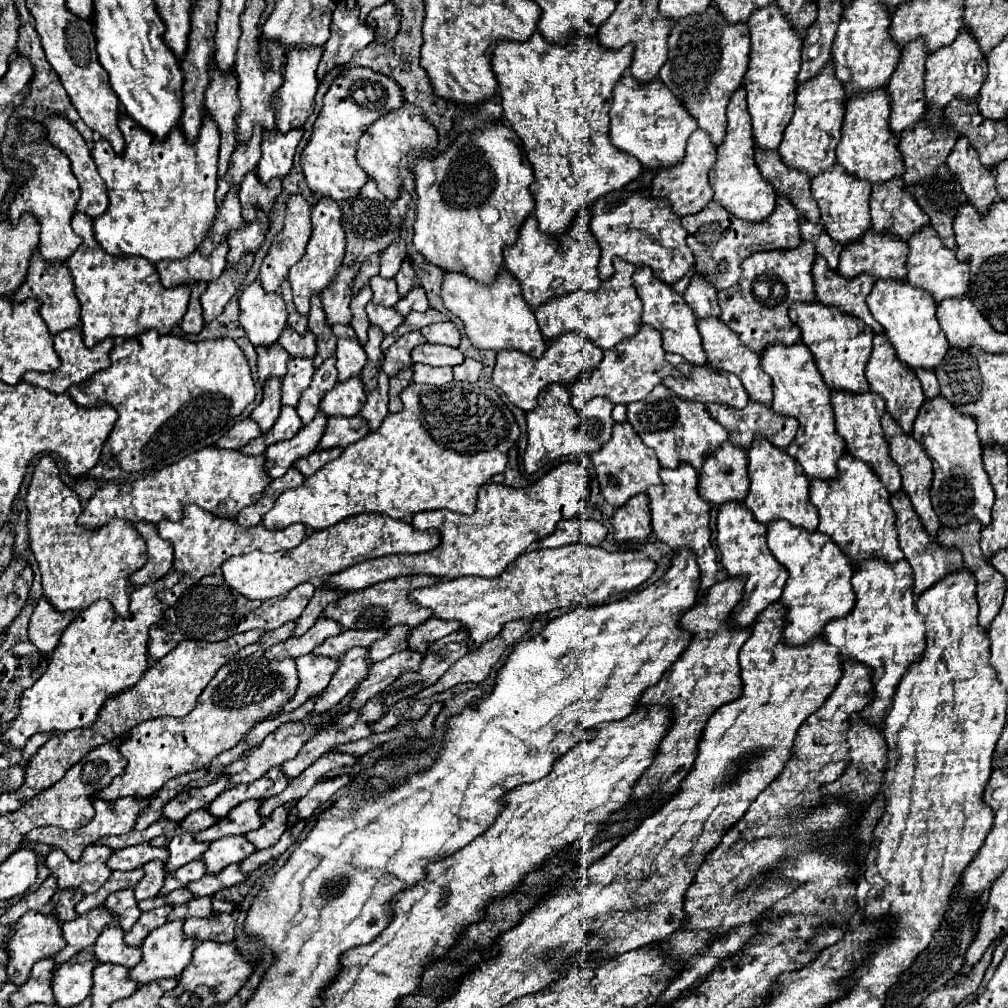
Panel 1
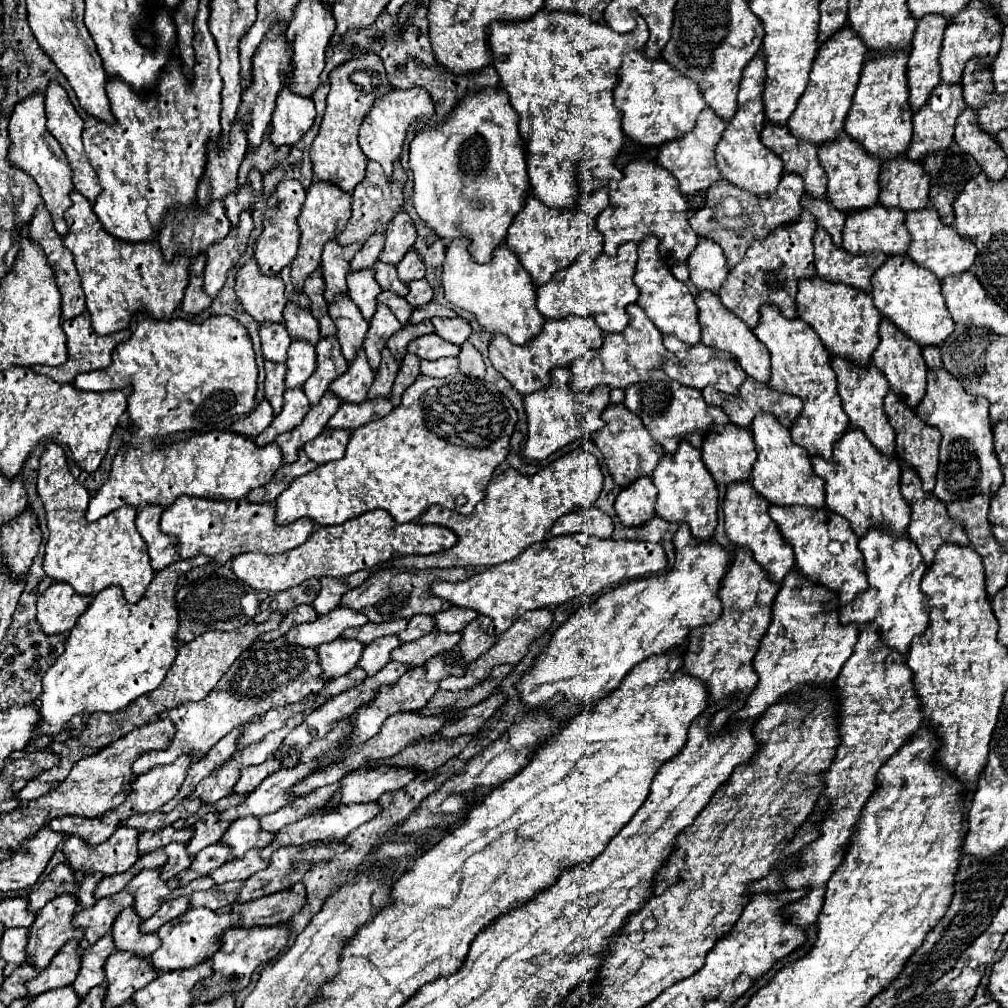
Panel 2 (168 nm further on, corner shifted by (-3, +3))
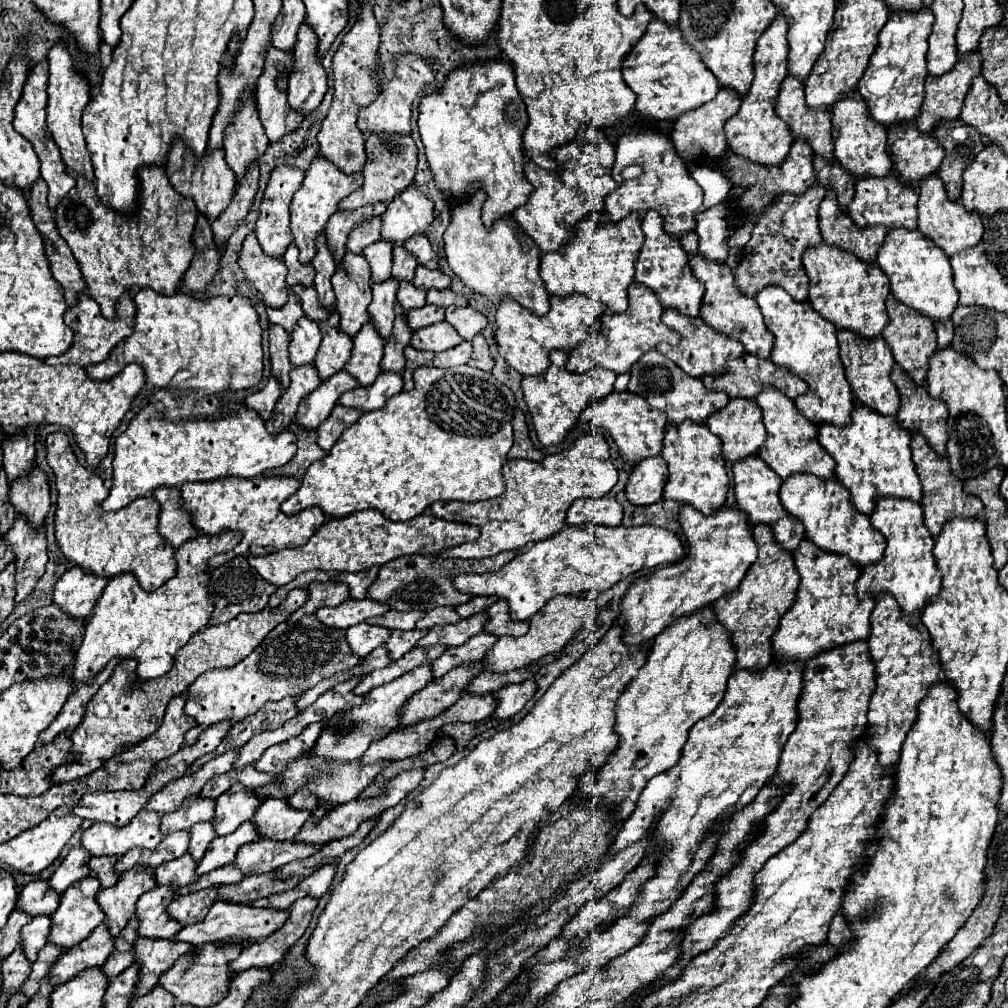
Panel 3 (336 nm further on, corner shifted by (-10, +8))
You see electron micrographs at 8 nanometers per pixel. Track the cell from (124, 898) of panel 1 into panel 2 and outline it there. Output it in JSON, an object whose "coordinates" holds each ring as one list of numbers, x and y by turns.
{"coordinates":[[161,869,141,871,129,883,129,891,135,895,135,911,141,919,149,919,171,893,167,883,161,879]]}

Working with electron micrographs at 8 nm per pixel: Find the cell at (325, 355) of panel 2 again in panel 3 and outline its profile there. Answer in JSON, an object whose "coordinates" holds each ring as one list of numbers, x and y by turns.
{"coordinates":[[332,312,330,318,320,324,322,344,314,360,320,380,328,380,336,372,340,372,352,356,352,340,338,330,338,322,338,312]]}

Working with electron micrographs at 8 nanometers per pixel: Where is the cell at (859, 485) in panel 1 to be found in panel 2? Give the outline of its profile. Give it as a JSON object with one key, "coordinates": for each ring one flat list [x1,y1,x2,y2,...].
{"coordinates":[[849,425,845,437,835,445,833,459,811,459,811,463,813,471,825,479,825,507,843,515,857,537,865,535,875,525,881,525,887,533,895,535,901,535,907,529,911,507,899,491,899,461,879,453,859,427]]}

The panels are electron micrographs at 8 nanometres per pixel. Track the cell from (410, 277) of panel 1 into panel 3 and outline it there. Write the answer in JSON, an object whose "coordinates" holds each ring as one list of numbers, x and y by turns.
{"coordinates":[[416,234,404,246,406,246,406,250,410,250,410,254,418,260,420,266,428,266,430,270,438,268,438,256,432,250,432,246,430,246,430,242,428,242,428,238,424,234]]}

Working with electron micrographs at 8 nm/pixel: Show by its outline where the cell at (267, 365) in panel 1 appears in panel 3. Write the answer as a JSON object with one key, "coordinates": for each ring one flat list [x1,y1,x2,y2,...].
{"coordinates":[[290,292,290,300,286,302,286,306,274,310,274,308,268,308,268,320,270,320,270,326,282,326,288,334,294,330,296,322,304,316,304,310,298,302,298,298,294,298,294,292]]}

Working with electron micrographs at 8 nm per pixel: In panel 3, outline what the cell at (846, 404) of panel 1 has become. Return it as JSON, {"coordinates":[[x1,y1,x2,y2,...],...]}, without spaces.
{"coordinates":[[840,330,838,342,840,342,840,360,844,364,846,378,848,378,848,384,852,386,854,398,886,418,896,418,900,408,900,398,898,398,896,386,890,380,894,358,884,338,880,336,880,338,874,338,874,342,862,342,862,338,854,338,854,334,846,334,844,330]]}

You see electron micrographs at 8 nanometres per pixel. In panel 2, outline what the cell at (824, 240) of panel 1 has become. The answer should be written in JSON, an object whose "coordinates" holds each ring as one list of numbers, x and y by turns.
{"coordinates":[[807,193,803,197,803,209,809,209,815,215,817,223,827,229,827,233,833,237,835,245,841,245,843,223,845,223,845,217,847,217,843,211,835,209,827,197,811,199,811,195,807,195]]}

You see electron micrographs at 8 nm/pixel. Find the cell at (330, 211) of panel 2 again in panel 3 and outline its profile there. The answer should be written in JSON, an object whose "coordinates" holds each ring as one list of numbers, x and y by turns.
{"coordinates":[[316,158,312,162,310,170,306,172,304,184,298,190,298,194,294,194,294,202,290,206,292,208,290,228,292,228,292,234,294,234,294,244,300,250,300,262,302,264,310,264,312,258,316,256,316,238,324,232,324,226,326,226,328,218,338,210,338,202,344,200,346,196,350,196,360,186,362,186,362,174,348,176,324,158]]}

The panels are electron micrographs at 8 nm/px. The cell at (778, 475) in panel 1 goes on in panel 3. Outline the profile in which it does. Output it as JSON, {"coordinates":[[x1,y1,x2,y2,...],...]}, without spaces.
{"coordinates":[[764,386,764,390,756,398,756,404,762,410,764,426,768,432,758,458,762,458,782,480,792,474,812,474,820,480,834,478,834,460,830,458,830,454,826,454,826,450,822,450,822,446,818,446,818,426,806,422,806,418,798,414,798,408,790,398,770,386]]}

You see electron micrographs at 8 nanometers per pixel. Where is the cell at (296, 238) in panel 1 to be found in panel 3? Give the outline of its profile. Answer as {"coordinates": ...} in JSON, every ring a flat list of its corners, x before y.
{"coordinates":[[278,166,272,170,266,192,264,192,264,200,260,206,260,218,256,222,256,238,262,246,262,250,270,256,270,258,282,258,286,248,294,242,292,230,290,230,290,204,294,194,300,190,304,182,304,170,300,168,292,168,292,166]]}

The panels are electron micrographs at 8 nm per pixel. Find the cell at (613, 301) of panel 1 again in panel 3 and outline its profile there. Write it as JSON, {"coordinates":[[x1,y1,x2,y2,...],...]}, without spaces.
{"coordinates":[[606,214,600,220,586,218,576,226,574,242,562,246,562,250,554,254,542,256,540,276,550,296,566,298,570,294,586,294,598,298,608,312,622,314,628,308,628,288,634,282,634,264,642,244,644,234,638,214,630,214,618,224,610,224]]}

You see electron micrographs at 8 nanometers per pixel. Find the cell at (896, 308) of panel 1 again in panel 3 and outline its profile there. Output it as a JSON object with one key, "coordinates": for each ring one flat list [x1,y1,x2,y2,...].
{"coordinates":[[888,230,882,250,878,250,876,264,888,276,890,292,898,302,932,322,946,322,952,318,958,306,958,292,952,282,950,260,934,246,934,242,928,242,926,236,918,234,918,230]]}

